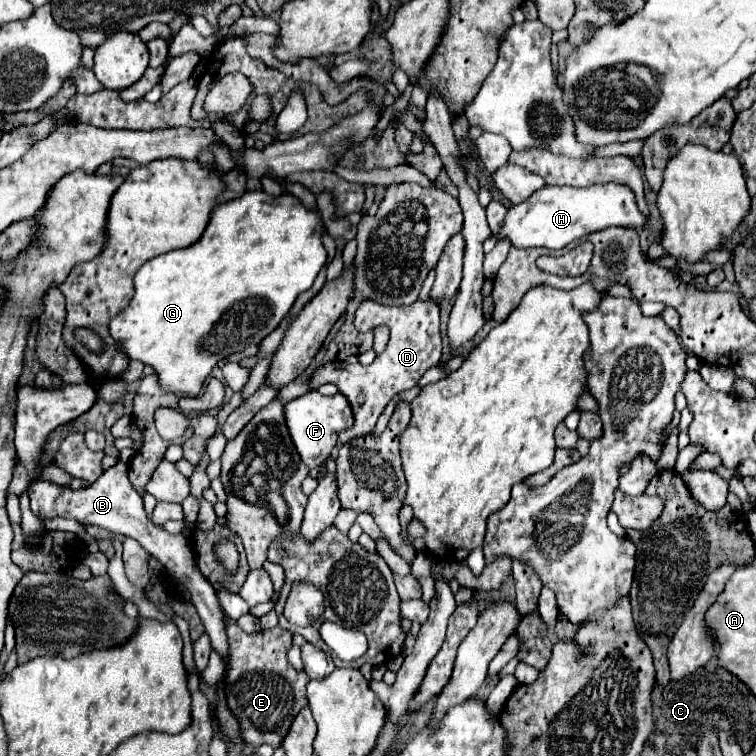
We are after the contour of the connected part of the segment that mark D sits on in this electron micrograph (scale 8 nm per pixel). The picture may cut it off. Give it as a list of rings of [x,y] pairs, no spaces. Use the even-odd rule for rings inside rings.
[[[362,300],[360,306],[356,308],[356,314],[354,314],[354,326],[356,328],[364,328],[364,330],[372,330],[376,326],[388,326],[390,328],[390,342],[386,346],[386,350],[382,354],[376,356],[376,360],[370,364],[370,366],[362,366],[362,364],[342,364],[342,362],[328,362],[324,364],[322,368],[318,368],[310,380],[310,390],[316,390],[320,384],[326,384],[326,382],[332,382],[338,386],[338,390],[348,398],[348,402],[352,404],[352,410],[354,410],[354,426],[340,432],[340,442],[348,442],[352,438],[358,438],[358,436],[368,436],[372,434],[374,430],[374,424],[378,420],[378,416],[382,414],[384,406],[390,402],[390,398],[398,392],[404,392],[404,390],[410,390],[418,384],[418,380],[422,378],[422,374],[430,368],[430,366],[436,366],[442,358],[442,336],[440,336],[440,308],[436,302],[432,300],[418,300],[410,306],[388,306],[388,304],[376,304],[376,300]],[[364,394],[364,404],[358,402],[358,396]]]

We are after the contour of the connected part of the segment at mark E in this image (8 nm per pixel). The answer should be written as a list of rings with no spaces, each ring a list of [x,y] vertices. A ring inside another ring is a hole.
[[[230,622],[226,626],[226,632],[230,644],[230,662],[224,678],[226,704],[236,716],[242,738],[248,744],[270,744],[276,750],[288,734],[294,716],[298,716],[298,712],[308,706],[304,688],[310,678],[304,670],[298,672],[288,662],[292,632],[276,626],[248,634],[236,626],[236,622]]]

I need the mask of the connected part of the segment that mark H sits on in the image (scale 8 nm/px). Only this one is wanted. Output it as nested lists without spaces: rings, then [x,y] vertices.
[[[592,184],[588,188],[576,186],[544,186],[534,192],[526,202],[516,204],[508,210],[502,230],[498,236],[510,238],[518,248],[528,246],[546,246],[550,250],[562,250],[574,240],[580,240],[586,234],[610,228],[610,226],[642,226],[644,214],[638,210],[634,192],[626,184]]]

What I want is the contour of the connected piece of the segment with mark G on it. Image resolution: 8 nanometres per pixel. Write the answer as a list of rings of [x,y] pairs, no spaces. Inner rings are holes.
[[[252,190],[236,200],[218,204],[198,242],[160,254],[136,272],[132,302],[124,314],[112,318],[110,334],[128,356],[156,370],[164,390],[196,396],[218,360],[242,352],[248,346],[258,346],[278,328],[296,298],[314,284],[328,260],[328,252],[322,244],[324,230],[322,212],[318,208],[306,208],[296,196],[286,192],[270,196],[264,190]]]

